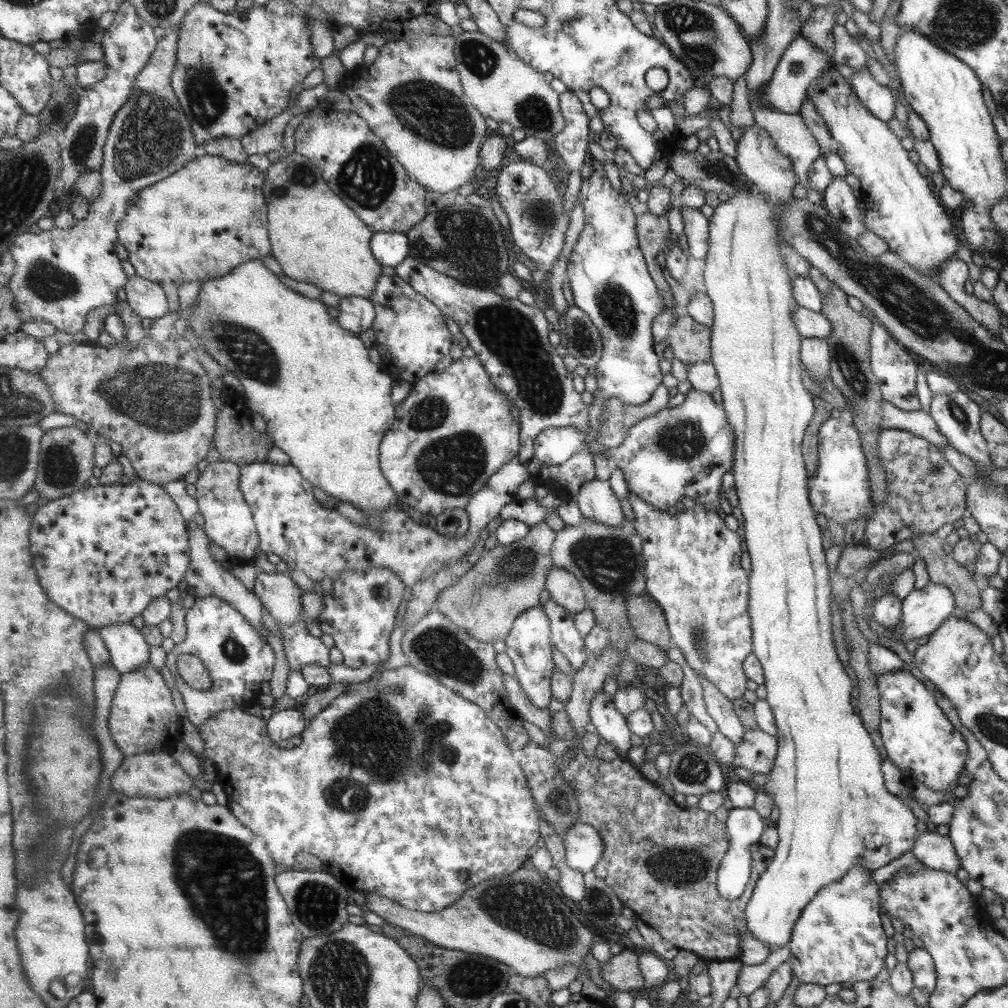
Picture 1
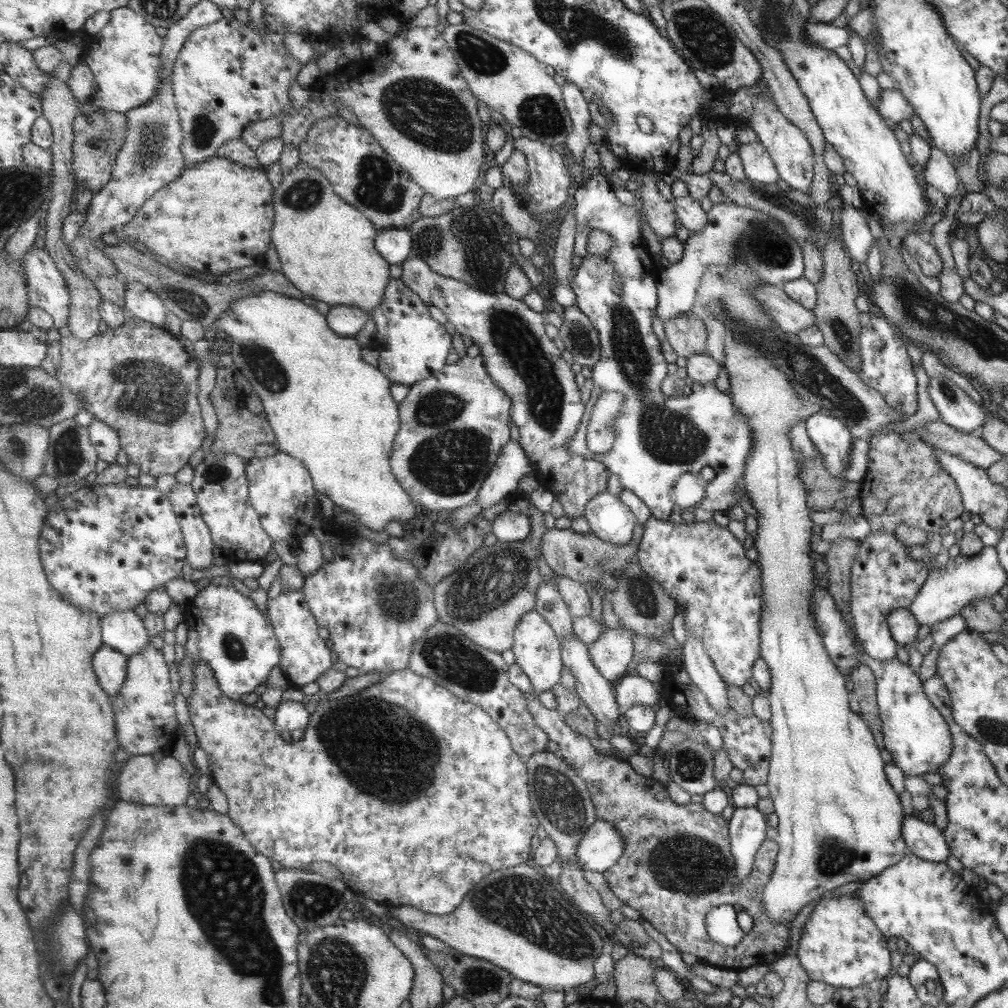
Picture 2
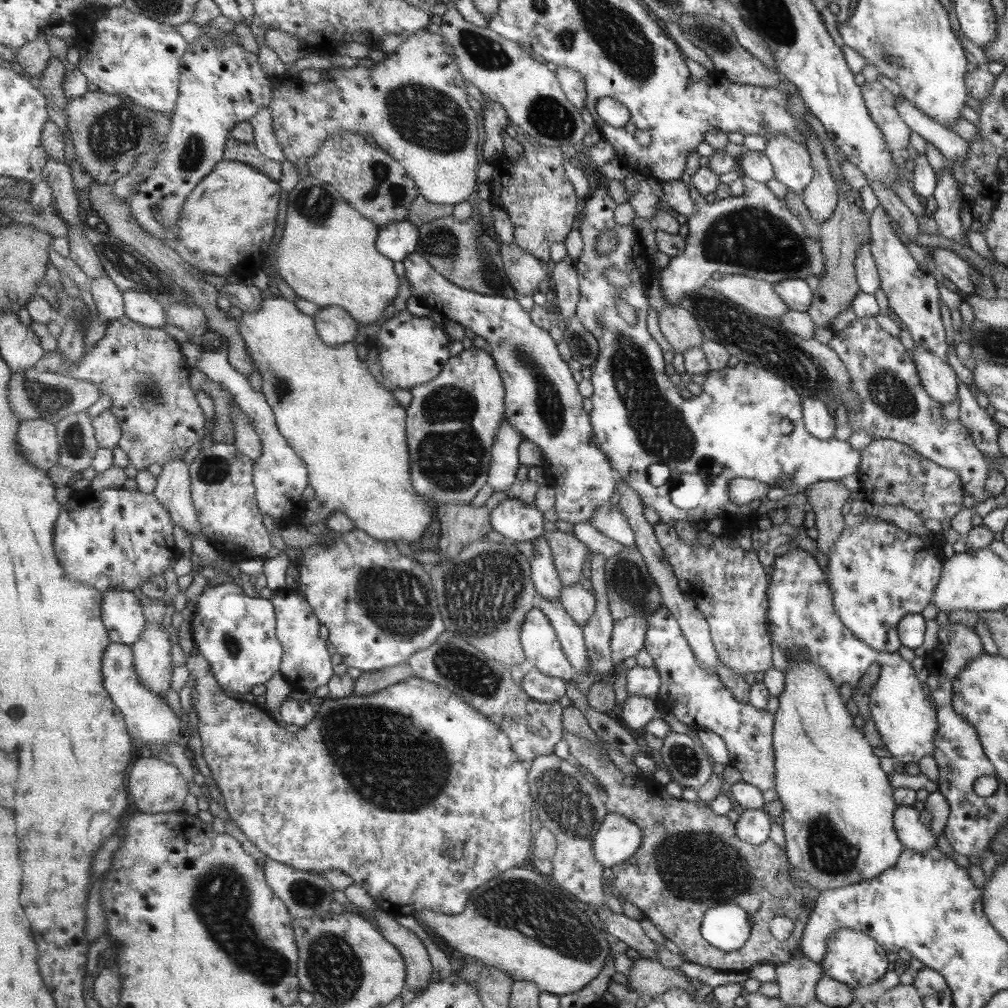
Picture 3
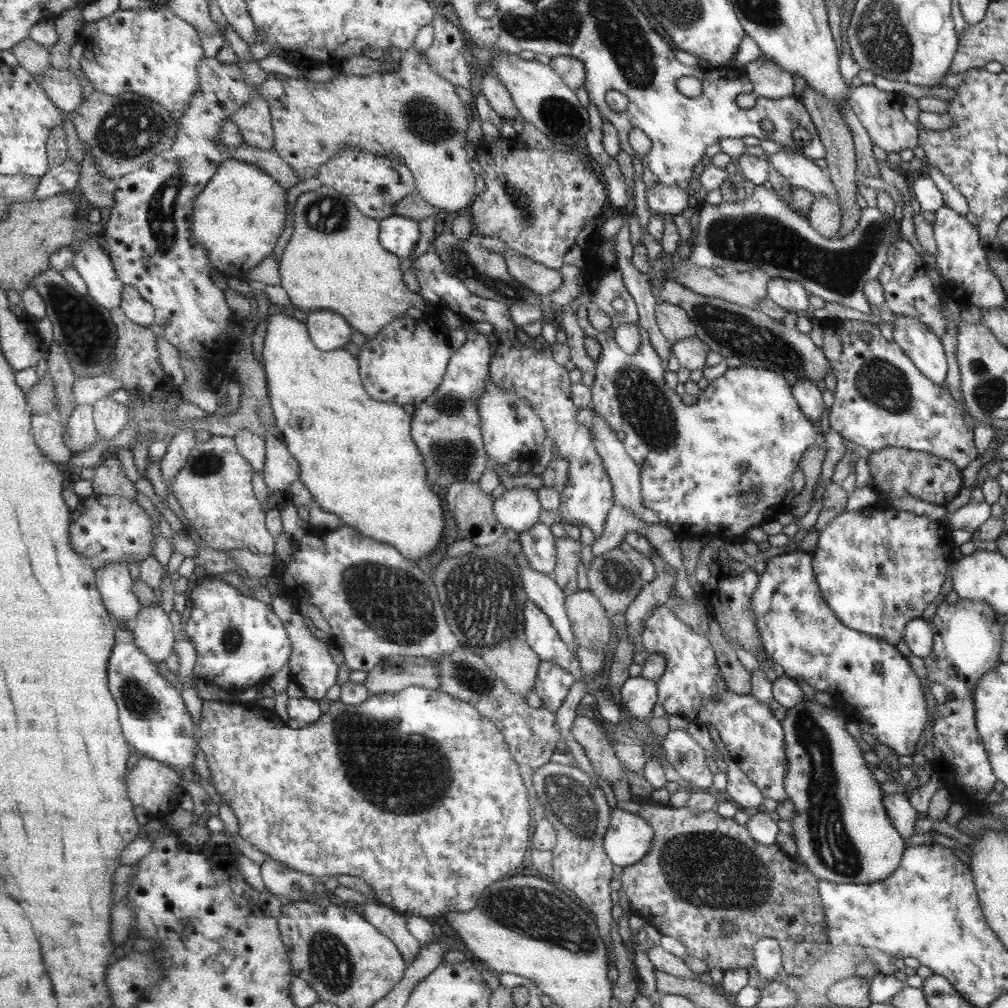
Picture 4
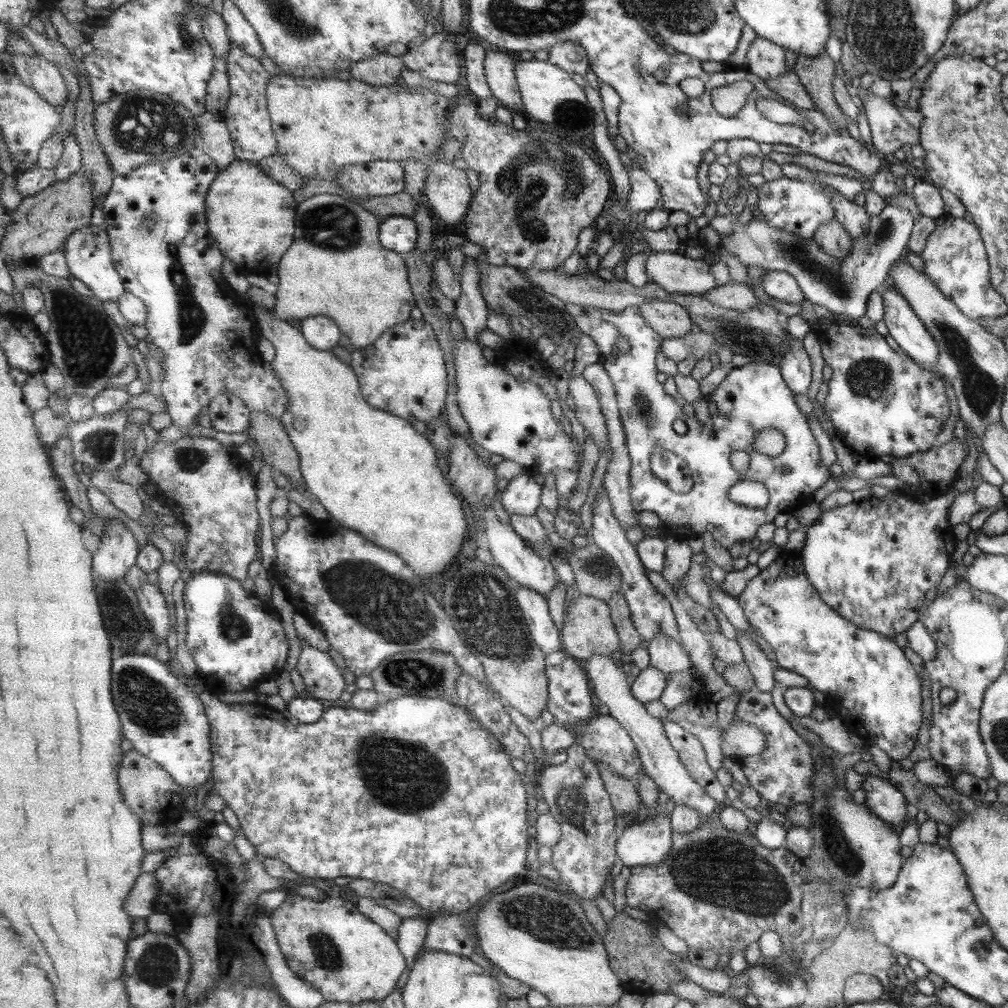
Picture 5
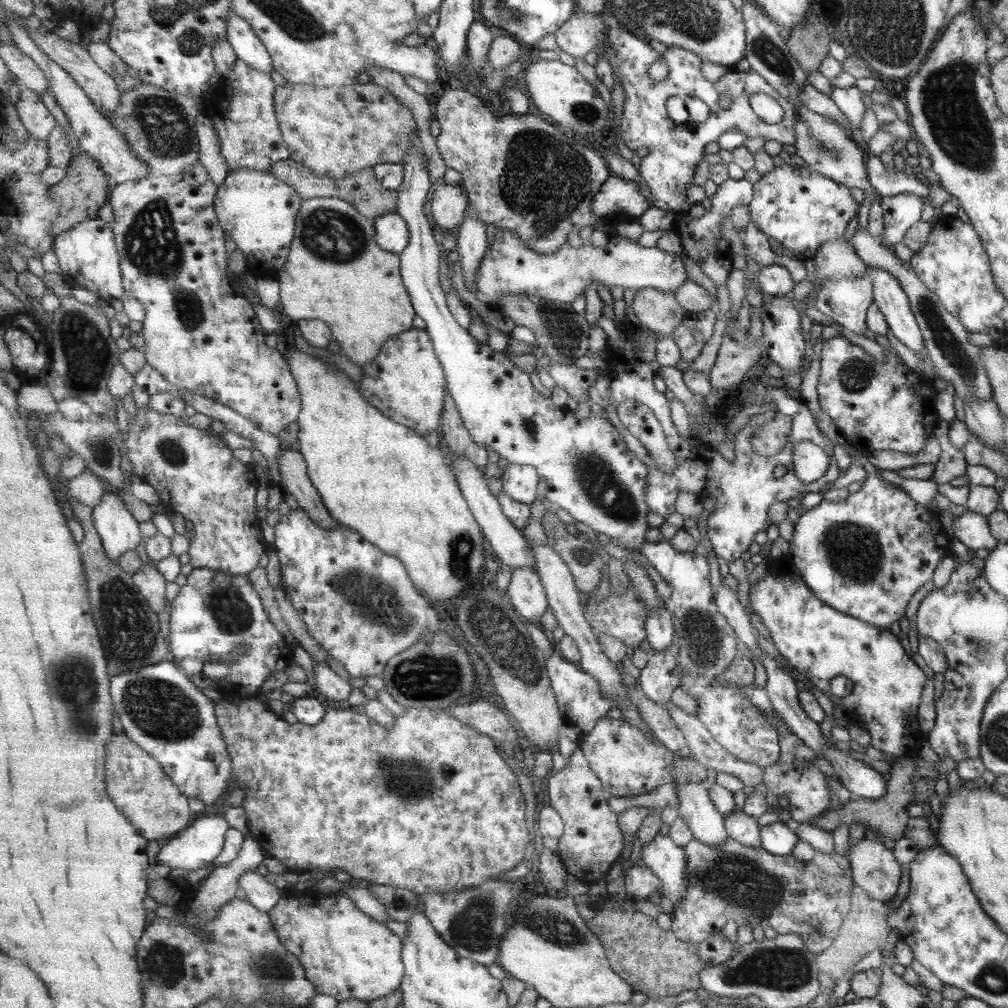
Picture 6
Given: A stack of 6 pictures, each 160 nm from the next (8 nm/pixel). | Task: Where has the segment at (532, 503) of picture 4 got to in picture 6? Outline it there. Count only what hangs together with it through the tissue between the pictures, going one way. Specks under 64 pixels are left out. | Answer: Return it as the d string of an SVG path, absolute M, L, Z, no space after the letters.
M507 463L500 475L502 492L527 505L537 498L537 474L533 466Z

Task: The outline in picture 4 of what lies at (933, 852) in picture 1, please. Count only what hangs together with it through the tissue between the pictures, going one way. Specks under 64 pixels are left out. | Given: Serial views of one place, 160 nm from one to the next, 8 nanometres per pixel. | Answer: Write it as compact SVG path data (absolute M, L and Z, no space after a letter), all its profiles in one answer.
M885 793L884 809L903 840L906 841L914 835L913 826L920 815L909 805L907 797L902 793L893 795Z

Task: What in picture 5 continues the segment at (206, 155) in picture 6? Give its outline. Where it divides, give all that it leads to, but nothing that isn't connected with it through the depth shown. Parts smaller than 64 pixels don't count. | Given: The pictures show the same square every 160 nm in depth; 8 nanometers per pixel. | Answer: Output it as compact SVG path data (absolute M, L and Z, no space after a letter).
M208 111L197 117L197 124L201 132L201 140L205 154L211 156L217 164L219 174L237 160L232 134L222 117L213 116Z

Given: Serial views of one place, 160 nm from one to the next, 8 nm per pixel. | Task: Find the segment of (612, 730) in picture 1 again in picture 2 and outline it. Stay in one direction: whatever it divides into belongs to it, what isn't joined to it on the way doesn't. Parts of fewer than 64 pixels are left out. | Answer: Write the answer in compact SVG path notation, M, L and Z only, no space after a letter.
M574 635L563 637L560 640L560 659L563 662L564 668L567 668L574 676L574 691L578 694L581 703L591 711L596 724L600 724L605 728L616 729L619 706L616 703L615 691L611 687L610 682L607 682L605 677L599 673L599 670L592 665L587 646L581 643L580 640L577 640Z

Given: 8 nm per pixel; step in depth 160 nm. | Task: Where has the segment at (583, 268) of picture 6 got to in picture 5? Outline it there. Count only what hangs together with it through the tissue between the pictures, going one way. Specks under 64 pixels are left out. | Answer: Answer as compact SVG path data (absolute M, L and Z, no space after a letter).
M651 251L646 255L645 270L650 282L668 293L699 295L717 287L704 259L690 259L684 254Z

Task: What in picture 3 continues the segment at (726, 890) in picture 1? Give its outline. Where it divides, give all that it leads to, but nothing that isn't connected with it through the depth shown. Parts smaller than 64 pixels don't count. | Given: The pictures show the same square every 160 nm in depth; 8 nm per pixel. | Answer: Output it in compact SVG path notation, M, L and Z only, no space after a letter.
M743 809L735 823L736 834L753 846L760 845L768 839L771 821L773 819L762 809Z

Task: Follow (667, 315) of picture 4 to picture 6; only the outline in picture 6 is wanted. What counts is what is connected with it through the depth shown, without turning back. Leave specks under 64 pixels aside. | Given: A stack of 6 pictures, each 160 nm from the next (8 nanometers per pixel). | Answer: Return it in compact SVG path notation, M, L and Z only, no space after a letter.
M652 288L639 289L631 294L629 314L643 328L662 338L677 330L687 312L676 302L675 294Z

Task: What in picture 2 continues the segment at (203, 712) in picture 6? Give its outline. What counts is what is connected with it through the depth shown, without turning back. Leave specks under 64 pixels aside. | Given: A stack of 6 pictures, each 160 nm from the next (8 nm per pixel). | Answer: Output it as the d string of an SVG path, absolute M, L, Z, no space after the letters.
M103 645L92 660L101 686L112 696L120 693L128 678L129 657L112 646Z

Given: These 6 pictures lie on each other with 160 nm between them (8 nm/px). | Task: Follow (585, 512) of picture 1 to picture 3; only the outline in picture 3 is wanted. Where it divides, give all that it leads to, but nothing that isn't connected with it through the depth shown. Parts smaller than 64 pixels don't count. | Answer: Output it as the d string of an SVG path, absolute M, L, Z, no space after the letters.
M607 502L599 506L589 518L588 524L601 535L619 543L624 549L635 546L635 536L628 526L628 519L621 514L617 505Z

